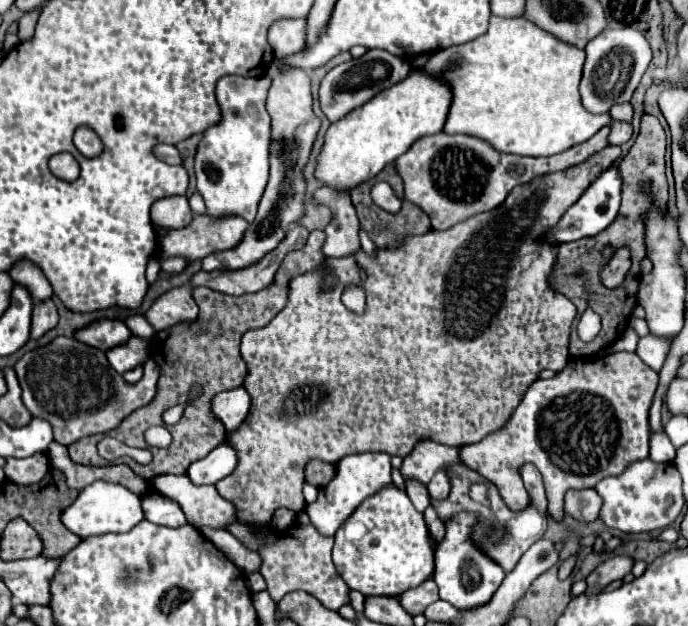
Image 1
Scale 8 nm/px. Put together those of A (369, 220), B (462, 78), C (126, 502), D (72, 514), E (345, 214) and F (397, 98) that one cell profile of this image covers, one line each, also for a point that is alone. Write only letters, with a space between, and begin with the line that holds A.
A
B
C D
E
F

